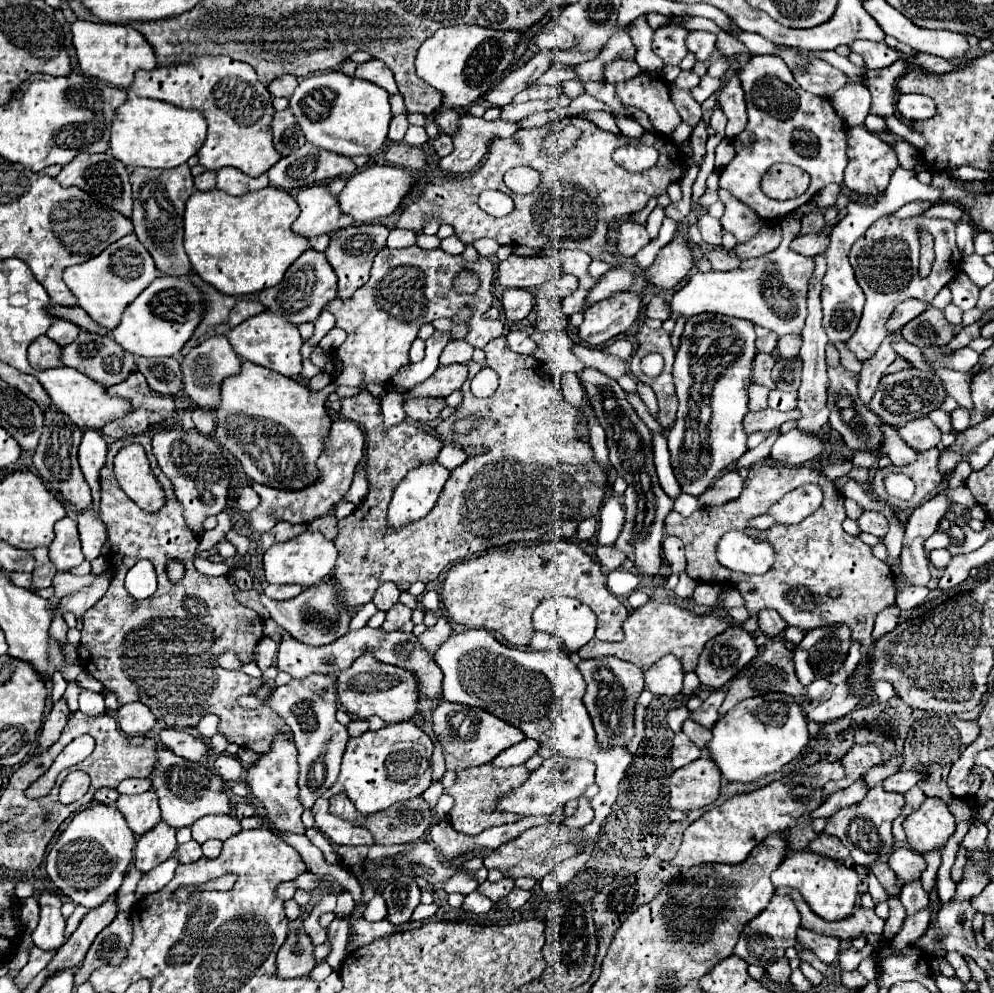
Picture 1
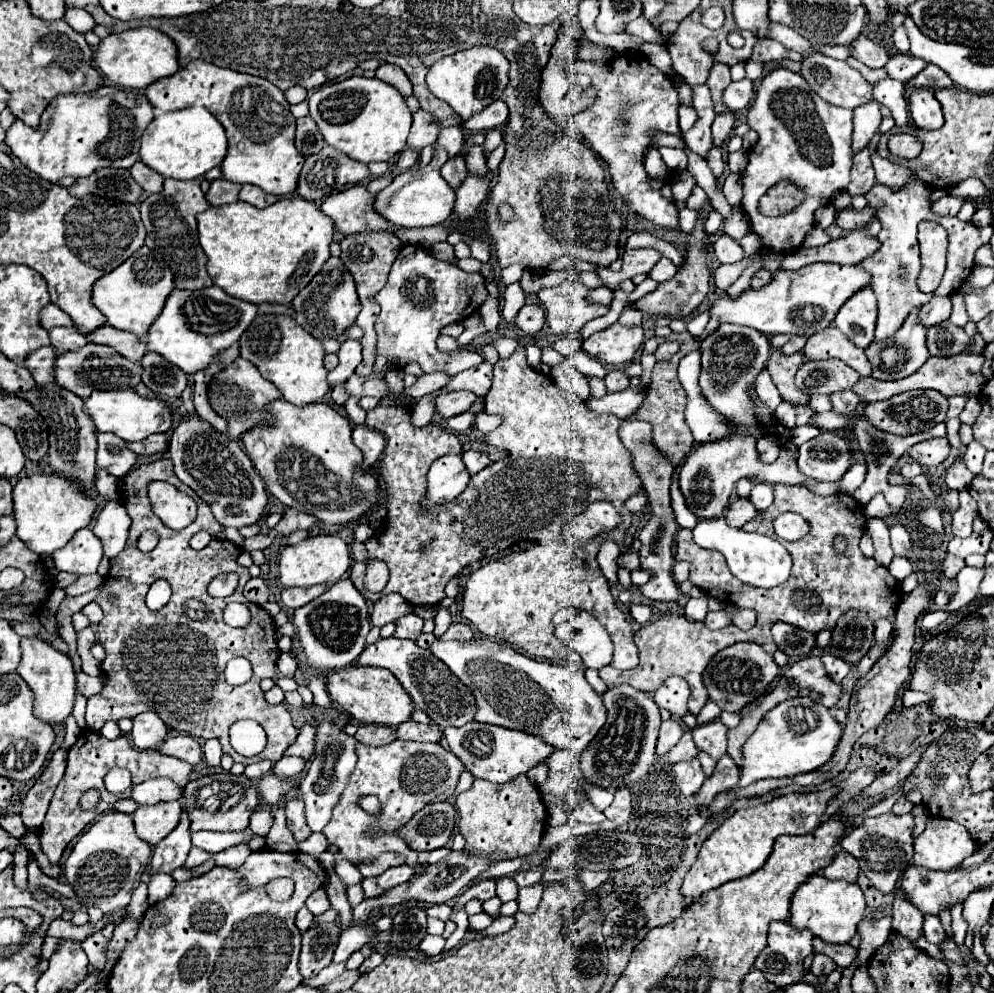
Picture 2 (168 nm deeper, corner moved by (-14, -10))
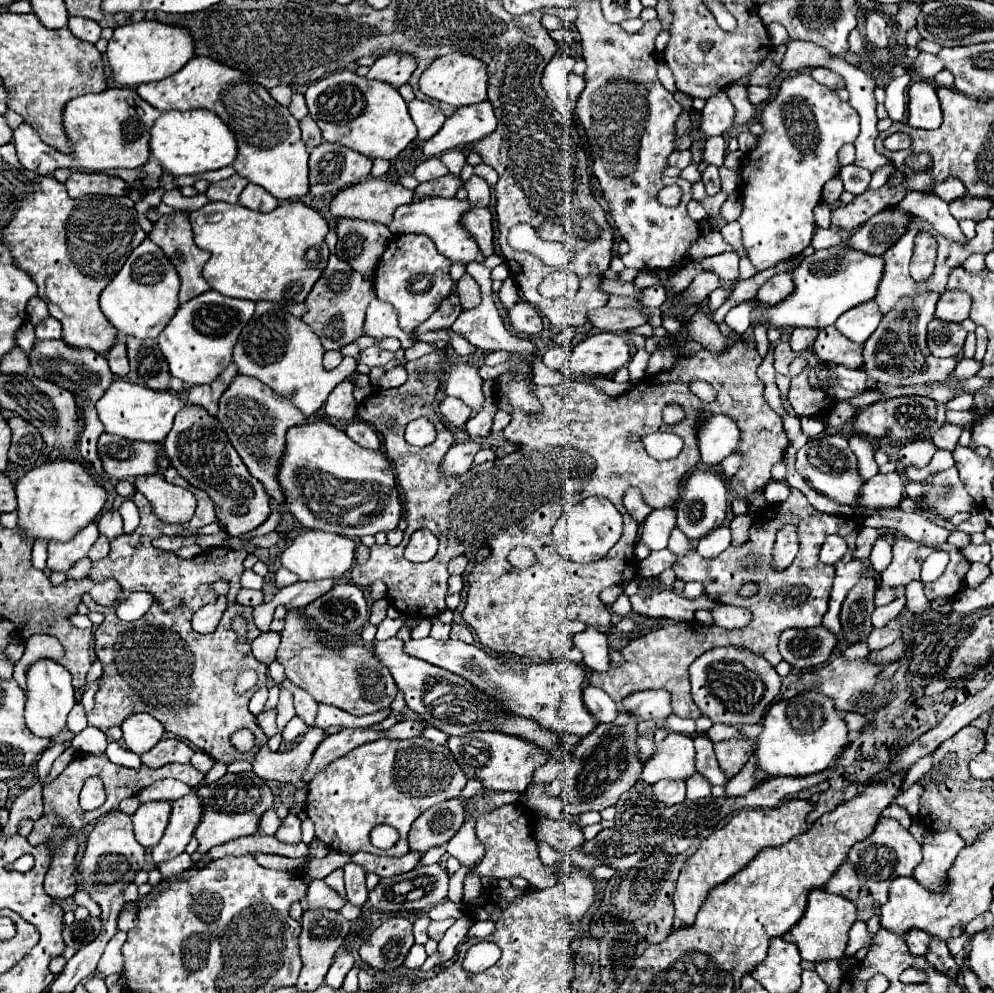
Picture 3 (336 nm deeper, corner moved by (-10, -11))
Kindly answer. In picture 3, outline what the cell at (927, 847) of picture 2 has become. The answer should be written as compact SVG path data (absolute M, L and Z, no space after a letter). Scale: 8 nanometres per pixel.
M955 831L925 833L923 861L919 863L919 867L915 867L913 877L925 889L941 893L943 887L947 885L947 871L963 847L965 843Z

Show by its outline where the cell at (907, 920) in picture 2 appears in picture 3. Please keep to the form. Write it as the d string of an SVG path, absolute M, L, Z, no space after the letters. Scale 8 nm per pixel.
M919 931L919 933L905 935L905 943L913 955L927 955L931 939L929 939L929 935L923 935L923 931Z

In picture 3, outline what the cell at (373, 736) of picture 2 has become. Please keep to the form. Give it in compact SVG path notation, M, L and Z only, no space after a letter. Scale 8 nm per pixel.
M403 719L399 721L395 727L387 729L385 735L387 737L393 737L393 739L405 739L405 737L415 737L419 735L424 729L425 725L423 722L415 721L415 719Z

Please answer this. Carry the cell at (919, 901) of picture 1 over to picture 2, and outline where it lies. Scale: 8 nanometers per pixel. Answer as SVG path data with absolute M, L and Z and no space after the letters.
M925 914L925 922L923 922L923 936L933 942L939 944L945 938L945 930L941 926L941 920L933 914Z

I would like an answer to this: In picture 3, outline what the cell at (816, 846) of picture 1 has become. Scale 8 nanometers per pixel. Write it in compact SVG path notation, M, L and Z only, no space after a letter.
M847 861L837 869L837 873L829 879L829 883L825 887L827 893L841 895L841 897L845 897L849 901L855 901L857 899L859 889L861 889L861 885L859 885L857 873L855 873L855 869Z

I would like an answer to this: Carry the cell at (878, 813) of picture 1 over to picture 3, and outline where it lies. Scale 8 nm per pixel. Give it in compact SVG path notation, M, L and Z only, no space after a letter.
M881 817L875 831L867 839L851 847L847 861L855 867L861 883L869 889L873 899L877 903L887 903L887 891L891 881L895 877L911 877L913 869L921 863L921 847L915 837L905 827L901 827L901 823Z

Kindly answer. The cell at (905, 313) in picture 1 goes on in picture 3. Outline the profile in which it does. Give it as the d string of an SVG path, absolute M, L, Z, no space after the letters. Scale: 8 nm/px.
M945 291L945 293L941 293L941 299L937 303L935 317L943 319L943 321L961 323L969 317L971 303L973 303L971 295L967 295L965 291Z

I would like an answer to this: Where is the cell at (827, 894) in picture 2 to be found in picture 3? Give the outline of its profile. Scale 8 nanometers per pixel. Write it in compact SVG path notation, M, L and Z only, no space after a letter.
M815 889L809 893L803 921L799 921L791 931L787 931L783 939L797 945L803 961L821 963L829 959L841 959L847 945L847 933L853 923L855 923L855 905L851 901L843 899L841 895L831 895L823 889Z

